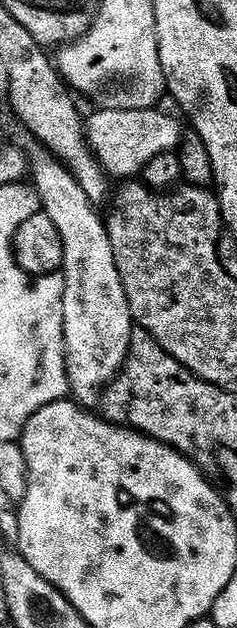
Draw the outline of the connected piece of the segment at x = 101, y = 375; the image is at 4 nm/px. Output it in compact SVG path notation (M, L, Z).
M32 145L28 155L31 186L39 193L43 214L54 221L54 229L58 229L64 246L62 274L66 293L62 313L68 389L71 398L81 407L96 409L104 398L104 391L124 367L130 349L134 320L126 301L126 289L114 261L114 245L105 220L102 215L100 219L96 212L99 210L88 200L86 193L82 193L82 185L74 181L59 159L42 147Z

